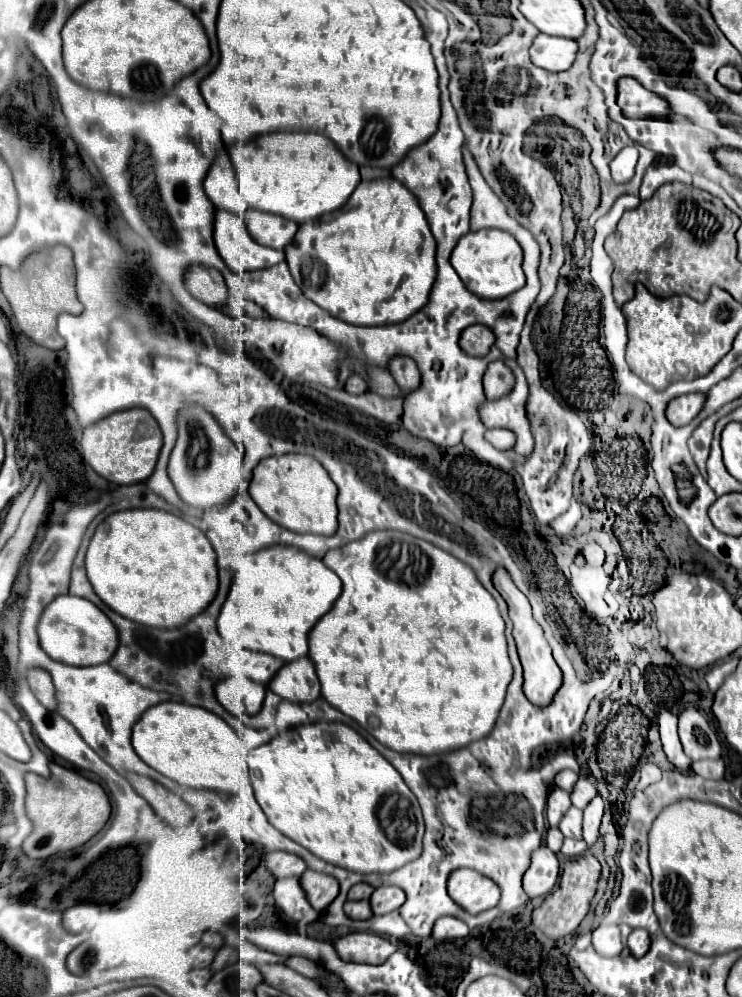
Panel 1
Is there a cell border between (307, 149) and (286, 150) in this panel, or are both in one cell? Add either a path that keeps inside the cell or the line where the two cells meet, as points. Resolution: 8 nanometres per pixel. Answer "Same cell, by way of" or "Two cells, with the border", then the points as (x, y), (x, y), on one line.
Same cell, by way of (296, 147)

